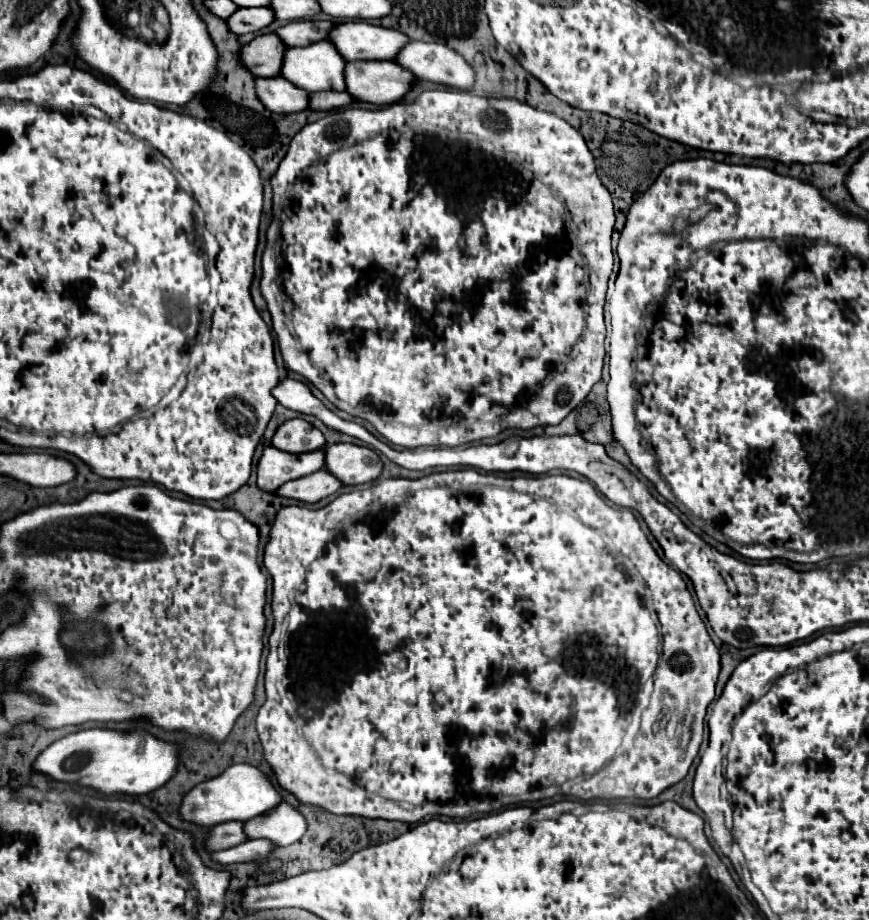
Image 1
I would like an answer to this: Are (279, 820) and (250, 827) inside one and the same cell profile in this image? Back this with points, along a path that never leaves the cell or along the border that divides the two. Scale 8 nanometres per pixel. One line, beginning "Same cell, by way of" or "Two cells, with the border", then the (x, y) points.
Same cell, by way of (264, 825)

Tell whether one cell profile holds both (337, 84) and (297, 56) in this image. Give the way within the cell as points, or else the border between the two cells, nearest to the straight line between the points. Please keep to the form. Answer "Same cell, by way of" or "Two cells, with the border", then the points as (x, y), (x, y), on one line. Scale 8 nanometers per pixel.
Same cell, by way of (319, 66)

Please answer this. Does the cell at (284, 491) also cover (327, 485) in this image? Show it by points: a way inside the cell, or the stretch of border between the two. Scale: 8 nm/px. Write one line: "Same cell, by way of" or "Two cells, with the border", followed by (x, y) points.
Same cell, by way of (300, 494)

